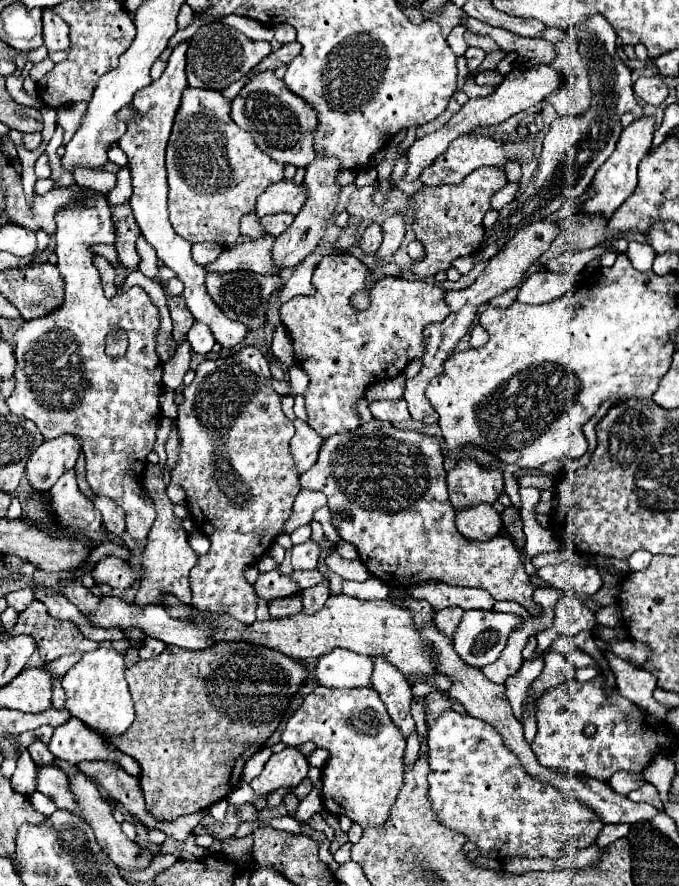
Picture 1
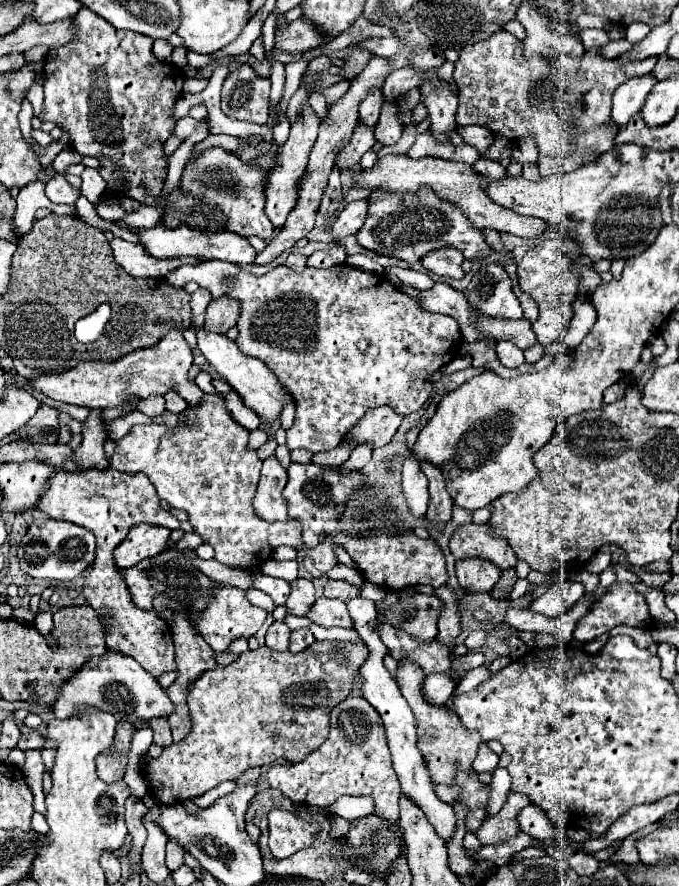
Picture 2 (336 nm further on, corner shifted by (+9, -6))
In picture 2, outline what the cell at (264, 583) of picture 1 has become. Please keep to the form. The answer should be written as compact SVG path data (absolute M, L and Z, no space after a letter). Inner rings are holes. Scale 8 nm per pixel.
M318 598L308 614L308 618L322 628L354 628L354 622L346 610L344 600Z

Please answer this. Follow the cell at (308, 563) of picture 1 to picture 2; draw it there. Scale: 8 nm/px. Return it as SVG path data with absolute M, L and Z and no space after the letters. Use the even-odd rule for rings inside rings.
M296 578L294 582L290 582L290 596L288 596L288 602L286 602L286 610L288 614L294 614L294 616L306 616L314 604L314 586L310 580L300 580Z

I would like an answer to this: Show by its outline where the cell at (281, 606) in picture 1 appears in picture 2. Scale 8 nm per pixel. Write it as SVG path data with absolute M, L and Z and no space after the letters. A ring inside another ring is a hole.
M274 622L266 632L266 646L272 650L288 650L290 628L284 622Z

